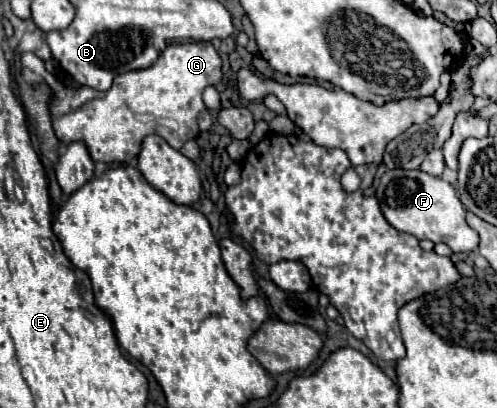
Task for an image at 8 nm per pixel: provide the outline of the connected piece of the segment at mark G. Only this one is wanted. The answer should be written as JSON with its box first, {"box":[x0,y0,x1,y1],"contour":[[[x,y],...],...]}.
{"box":[21,42,221,162],"contour":[[[185,42],[185,44],[169,44],[161,56],[157,58],[157,62],[149,68],[141,68],[141,70],[129,70],[119,74],[113,80],[113,86],[105,92],[99,92],[95,88],[89,86],[79,86],[79,88],[65,88],[53,74],[49,74],[43,68],[43,62],[33,54],[33,52],[23,52],[21,56],[23,64],[31,70],[35,70],[37,74],[41,74],[45,78],[45,82],[49,84],[49,88],[53,92],[57,90],[65,90],[65,96],[53,96],[53,100],[49,102],[49,114],[51,114],[51,124],[55,130],[55,136],[59,138],[61,144],[71,144],[71,142],[85,142],[89,156],[93,158],[93,162],[131,162],[141,148],[141,140],[147,134],[157,134],[161,138],[165,138],[175,150],[179,150],[187,140],[197,138],[199,128],[197,128],[197,114],[205,108],[203,104],[203,88],[209,84],[217,84],[221,80],[221,58],[215,52],[211,42]]]}

